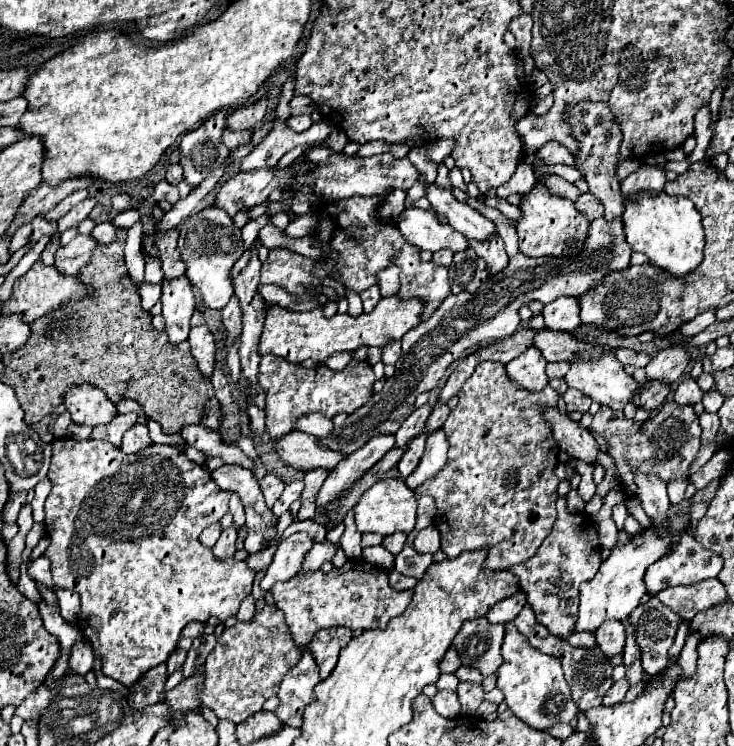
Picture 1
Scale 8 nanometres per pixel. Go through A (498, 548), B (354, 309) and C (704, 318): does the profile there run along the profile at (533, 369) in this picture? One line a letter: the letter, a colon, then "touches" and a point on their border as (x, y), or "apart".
A: touches (519, 385)
B: apart
C: apart

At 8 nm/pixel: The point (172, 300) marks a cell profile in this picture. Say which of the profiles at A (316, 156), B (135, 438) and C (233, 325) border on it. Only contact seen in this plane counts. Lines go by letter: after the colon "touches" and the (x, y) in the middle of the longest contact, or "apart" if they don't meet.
A: apart
B: apart
C: apart

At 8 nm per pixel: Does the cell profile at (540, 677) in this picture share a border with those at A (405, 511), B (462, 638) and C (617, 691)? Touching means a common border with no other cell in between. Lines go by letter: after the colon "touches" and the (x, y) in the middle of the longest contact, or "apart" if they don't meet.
A: apart
B: touches (500, 650)
C: apart

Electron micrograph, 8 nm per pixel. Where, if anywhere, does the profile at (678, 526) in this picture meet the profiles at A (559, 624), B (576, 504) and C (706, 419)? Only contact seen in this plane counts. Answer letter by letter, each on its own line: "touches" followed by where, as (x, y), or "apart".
A: touches (579, 595)
B: apart
C: apart

